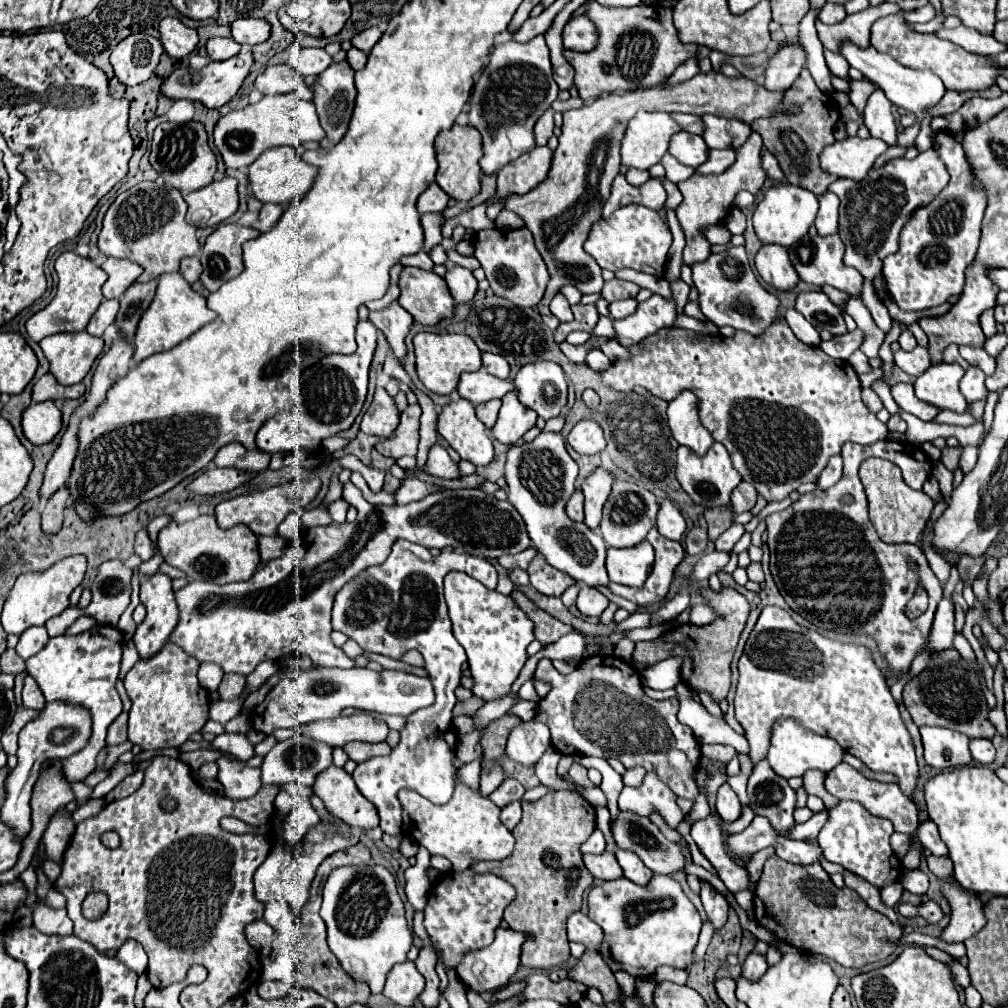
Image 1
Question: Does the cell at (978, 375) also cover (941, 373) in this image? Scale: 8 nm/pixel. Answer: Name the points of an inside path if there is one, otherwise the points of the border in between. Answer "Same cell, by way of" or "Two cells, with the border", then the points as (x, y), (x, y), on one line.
Two cells, with the border (965, 371), (964, 376), (962, 376), (962, 379), (960, 380), (959, 387), (960, 392), (962, 392), (964, 398), (966, 398), (969, 404)

